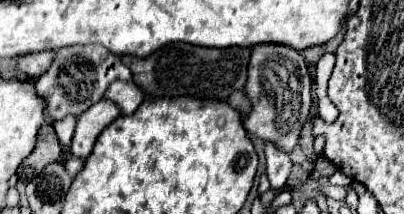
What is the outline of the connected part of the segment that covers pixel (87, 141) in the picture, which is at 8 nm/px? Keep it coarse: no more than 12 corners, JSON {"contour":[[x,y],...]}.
{"contour":[[109,100],[77,120],[71,154],[85,160],[97,136],[119,114]]}

